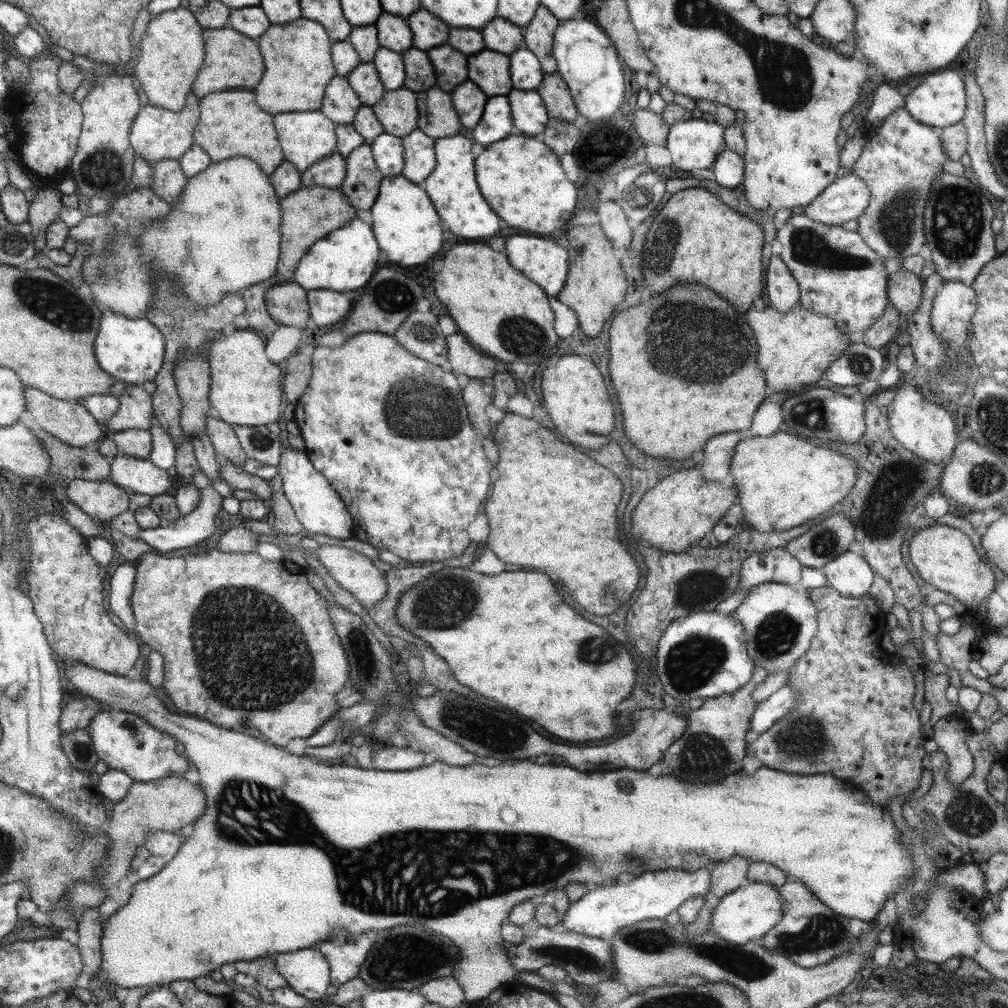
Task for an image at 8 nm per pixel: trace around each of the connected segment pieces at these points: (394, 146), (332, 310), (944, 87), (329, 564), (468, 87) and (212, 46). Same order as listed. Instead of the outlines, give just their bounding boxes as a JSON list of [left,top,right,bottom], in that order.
[[370,132,404,177],[309,290,351,326],[903,70,967,129],[316,544,387,606],[451,81,485,128],[193,26,263,96]]

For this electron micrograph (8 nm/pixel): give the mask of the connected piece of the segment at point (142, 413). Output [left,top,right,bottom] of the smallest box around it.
[102,385,152,432]

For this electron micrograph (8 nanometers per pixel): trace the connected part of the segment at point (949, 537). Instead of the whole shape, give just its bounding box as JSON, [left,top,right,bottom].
[907,525,995,610]

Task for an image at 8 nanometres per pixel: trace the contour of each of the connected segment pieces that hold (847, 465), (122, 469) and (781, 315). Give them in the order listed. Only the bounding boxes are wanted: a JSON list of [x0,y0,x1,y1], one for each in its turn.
[[729,430,855,533],[110,454,171,499],[745,304,860,394]]

